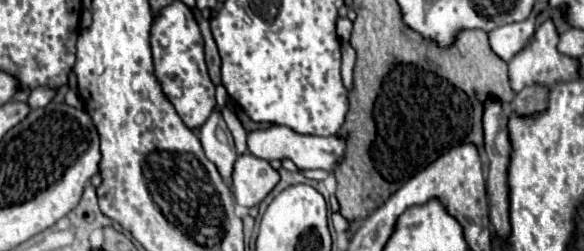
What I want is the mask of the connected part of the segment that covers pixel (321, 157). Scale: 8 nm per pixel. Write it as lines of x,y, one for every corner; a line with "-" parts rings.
268,127
260,131
248,133
248,151
260,159
274,161
274,159
292,159
300,171
308,169
324,169
332,171
342,159
346,151
346,139
340,135
328,135
328,137
316,137
316,135
300,135
288,127

